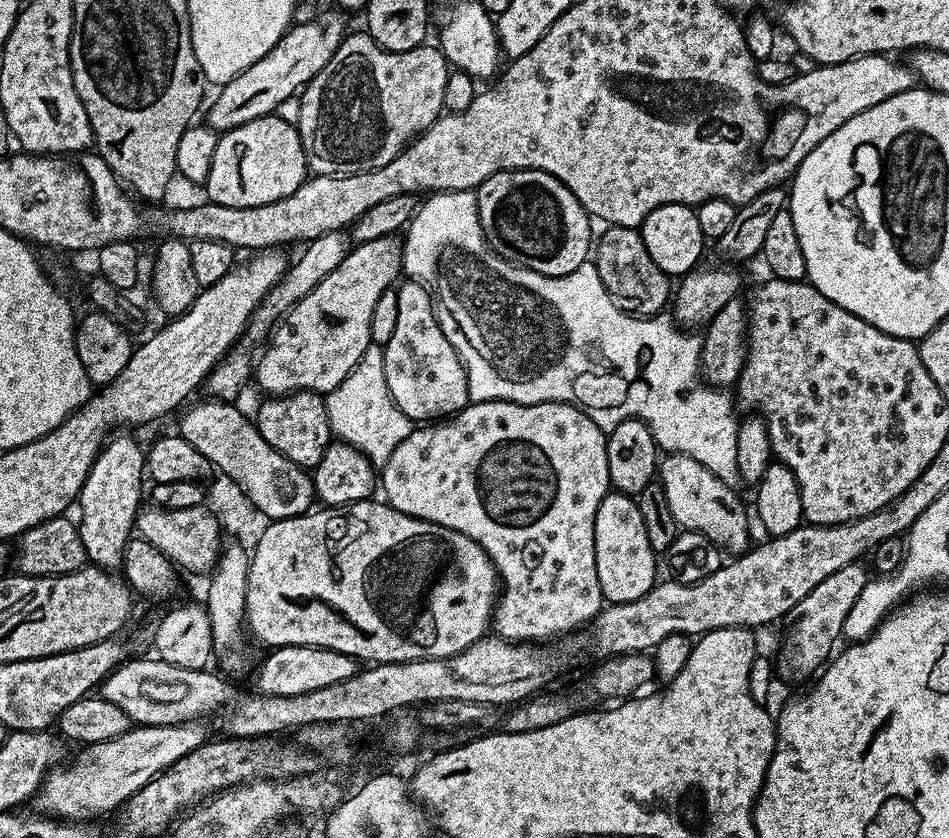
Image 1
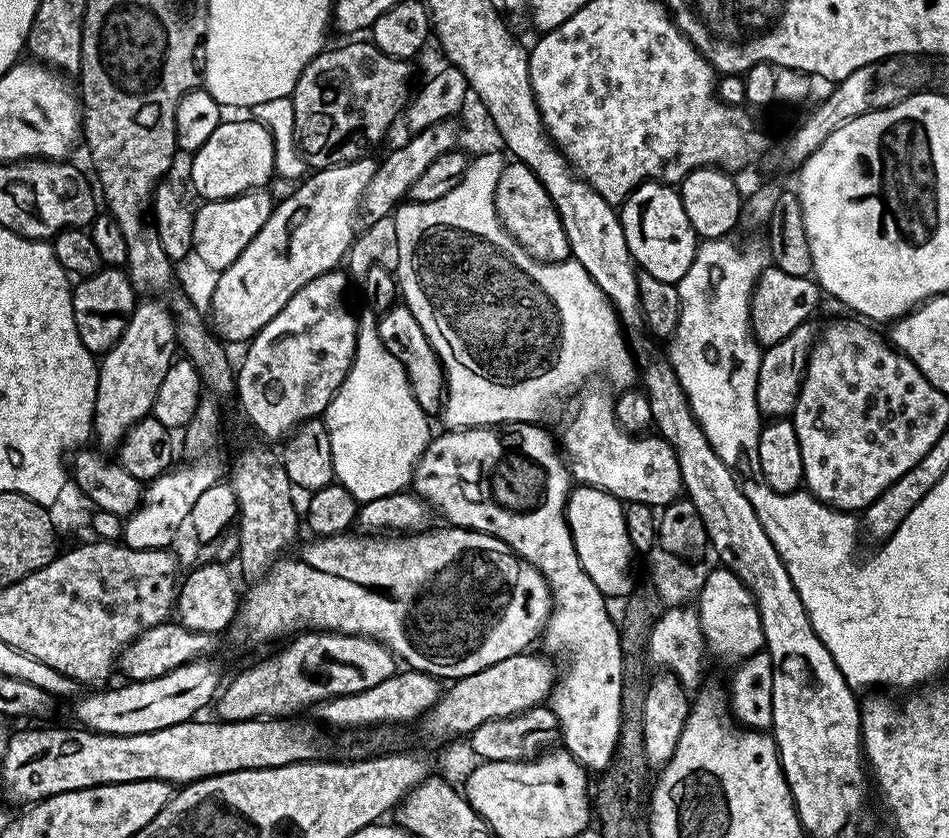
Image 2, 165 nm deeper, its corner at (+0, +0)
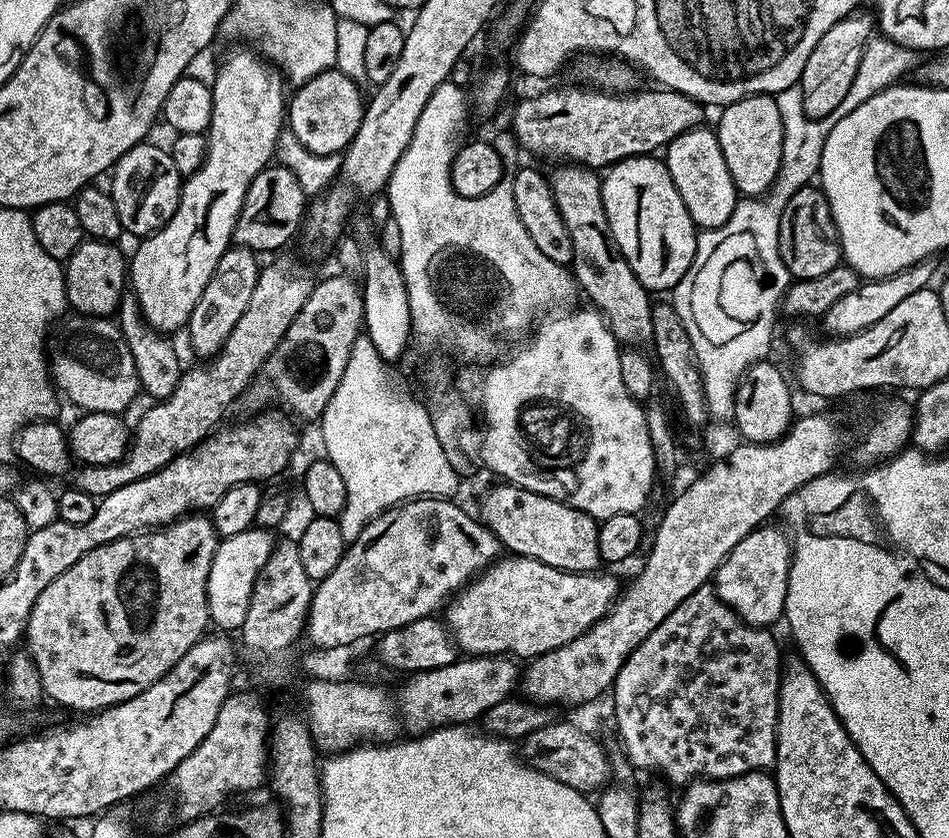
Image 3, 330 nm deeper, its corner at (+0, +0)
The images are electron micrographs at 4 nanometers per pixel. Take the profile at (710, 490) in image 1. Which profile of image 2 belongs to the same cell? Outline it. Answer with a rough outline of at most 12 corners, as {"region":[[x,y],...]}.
{"region":[[587,392],[564,428],[573,481],[663,506],[682,485],[672,447],[624,432]]}

